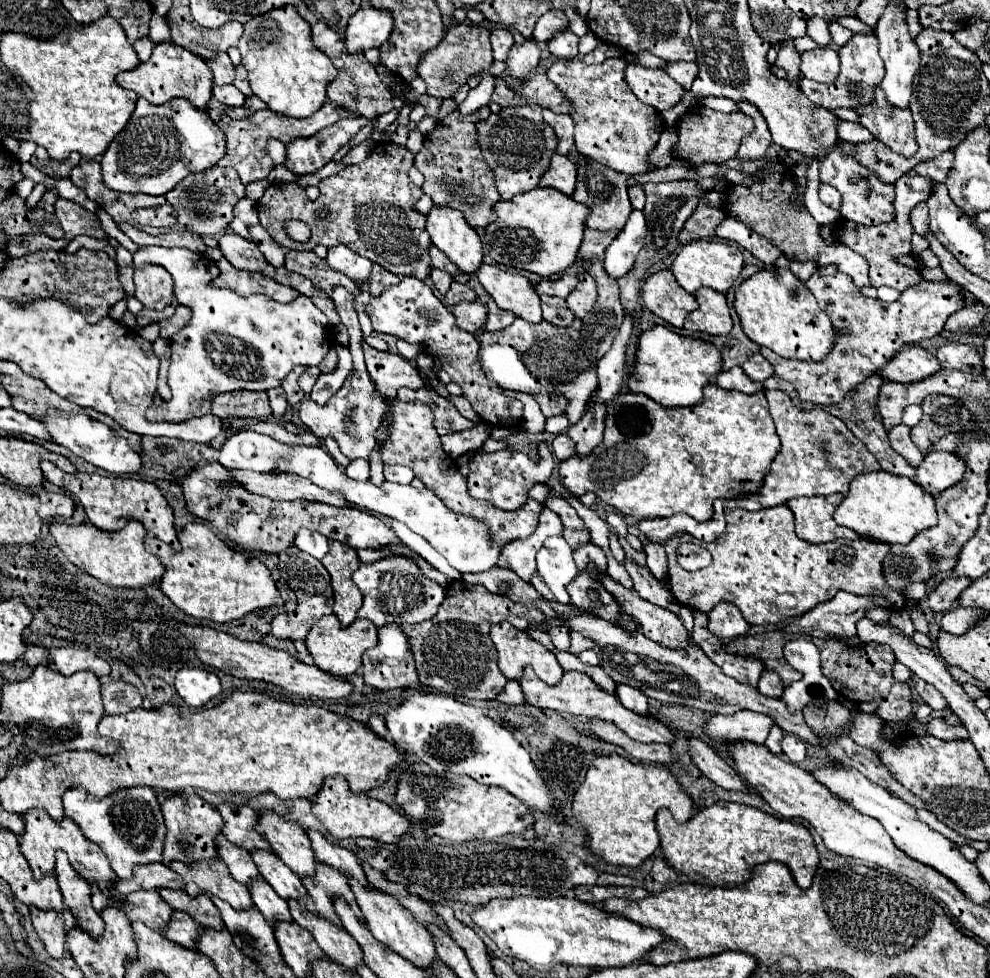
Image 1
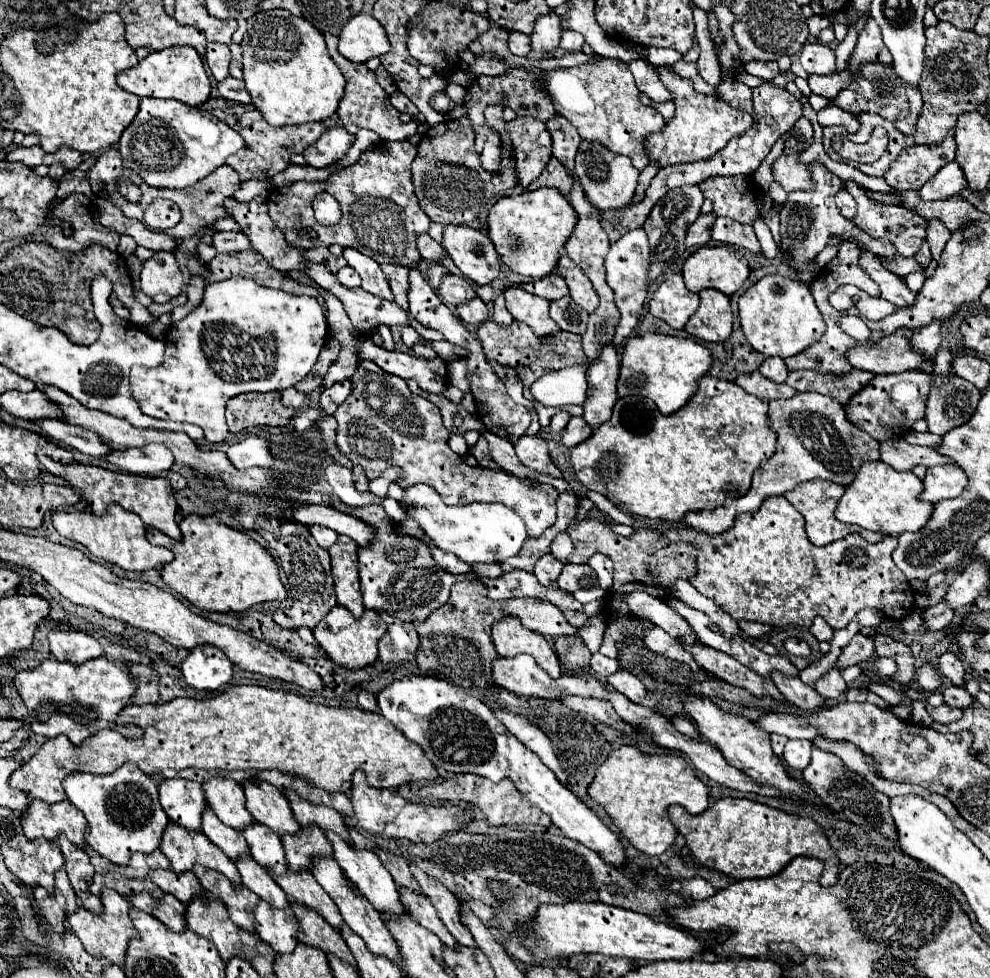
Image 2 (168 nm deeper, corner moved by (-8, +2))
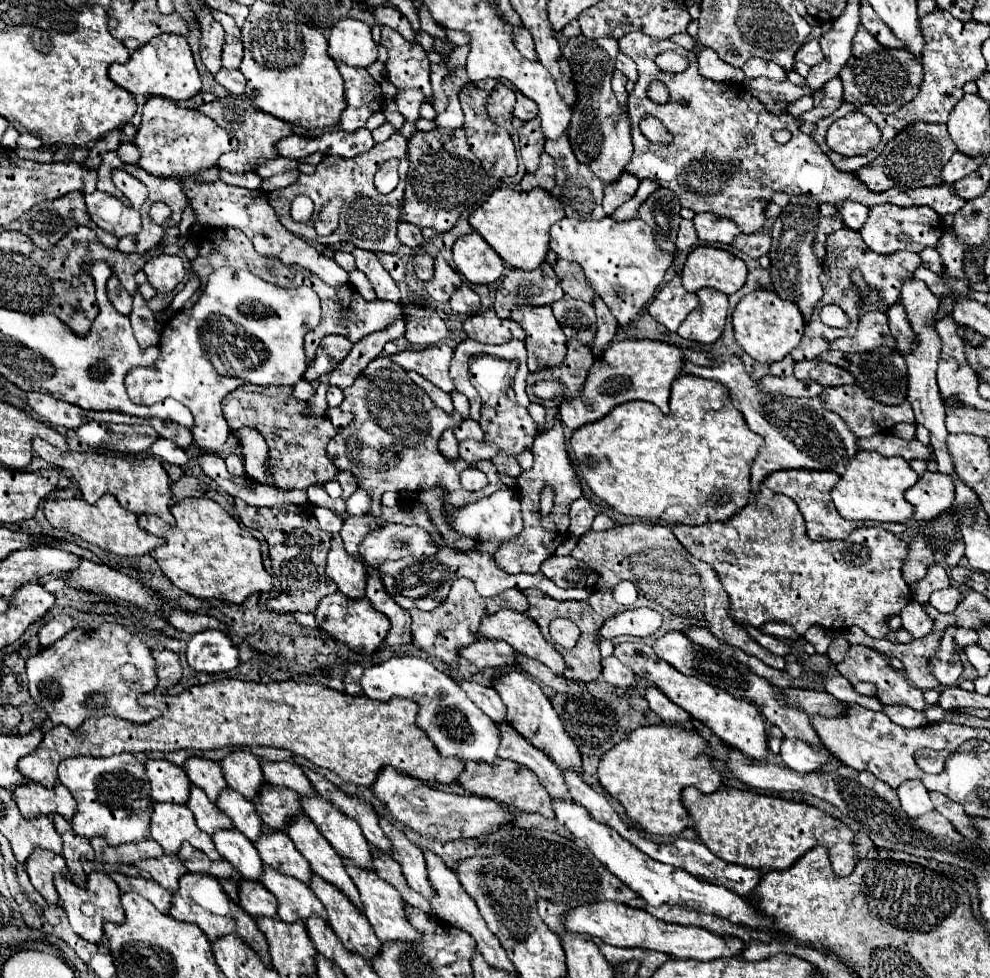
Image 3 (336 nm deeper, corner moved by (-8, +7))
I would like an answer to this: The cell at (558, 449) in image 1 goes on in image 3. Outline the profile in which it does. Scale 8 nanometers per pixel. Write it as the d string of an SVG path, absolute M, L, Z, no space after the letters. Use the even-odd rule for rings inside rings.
M625 339L611 343L601 357L591 365L587 373L587 383L577 397L563 399L559 405L561 421L571 429L579 429L581 425L599 421L605 417L613 407L627 403L627 401L649 401L657 405L663 413L669 411L669 391L675 377L681 375L683 355L681 349L675 345L667 345L661 341L637 341Z

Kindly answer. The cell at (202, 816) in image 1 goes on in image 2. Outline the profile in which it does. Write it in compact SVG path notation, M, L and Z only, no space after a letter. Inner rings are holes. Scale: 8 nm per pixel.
M183 778L163 780L159 784L159 800L171 822L189 828L191 832L201 832L201 818L207 800L199 782Z

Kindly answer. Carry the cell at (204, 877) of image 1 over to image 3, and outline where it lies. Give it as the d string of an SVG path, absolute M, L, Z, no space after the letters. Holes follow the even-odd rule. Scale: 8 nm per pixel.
M153 803L149 837L157 841L167 855L179 851L183 841L189 841L195 849L203 851L209 859L221 859L213 839L199 831L187 805L173 803Z

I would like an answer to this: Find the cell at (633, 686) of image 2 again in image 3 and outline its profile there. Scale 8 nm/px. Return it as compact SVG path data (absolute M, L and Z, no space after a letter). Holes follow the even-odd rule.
M615 655L607 657L607 659L601 659L601 667L603 667L603 677L607 683L615 685L615 687L633 687L635 683L635 673L623 665Z

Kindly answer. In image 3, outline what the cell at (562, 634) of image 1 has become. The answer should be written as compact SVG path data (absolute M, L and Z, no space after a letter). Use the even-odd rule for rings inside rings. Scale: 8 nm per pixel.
M629 609L623 613L617 613L609 617L603 627L599 629L599 637L619 637L619 635L631 635L631 637L649 637L661 627L661 613L653 609Z

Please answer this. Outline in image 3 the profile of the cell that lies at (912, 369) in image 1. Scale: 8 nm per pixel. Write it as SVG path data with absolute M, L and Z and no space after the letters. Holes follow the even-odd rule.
M873 311L873 313L863 313L859 317L859 327L855 337L835 339L831 343L831 349L839 349L843 353L865 353L865 351L873 351L879 345L895 347L895 339L891 337L887 315Z

